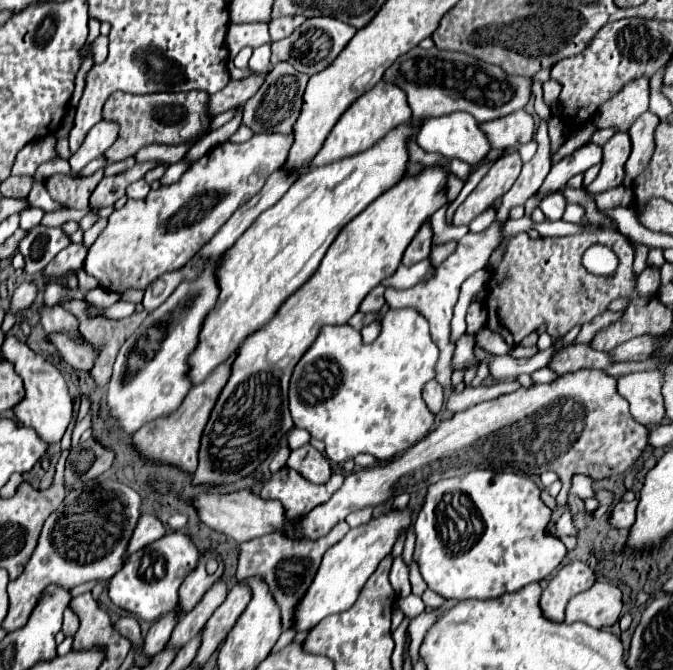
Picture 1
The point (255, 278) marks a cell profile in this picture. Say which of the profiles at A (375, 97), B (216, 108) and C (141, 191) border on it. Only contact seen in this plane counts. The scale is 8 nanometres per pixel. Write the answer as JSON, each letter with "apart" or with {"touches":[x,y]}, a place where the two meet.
{"A":{"touches":[362,150]},"B":"apart","C":"apart"}

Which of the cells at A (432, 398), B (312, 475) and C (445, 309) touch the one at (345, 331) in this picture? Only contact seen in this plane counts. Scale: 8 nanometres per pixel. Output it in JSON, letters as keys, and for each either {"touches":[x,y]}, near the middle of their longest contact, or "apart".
{"A":{"touches":[423,397]},"B":{"touches":[327,458]},"C":{"touches":[429,332]}}

